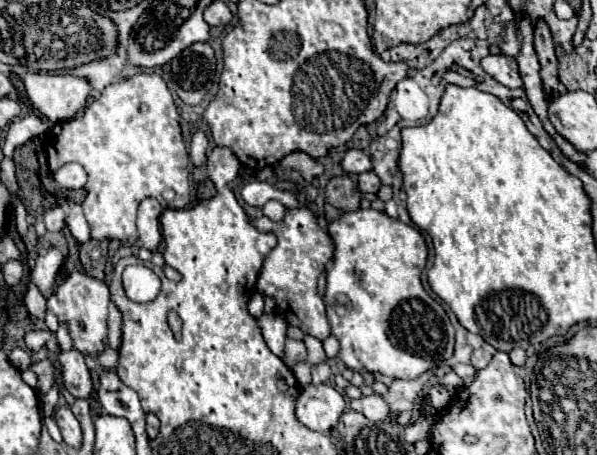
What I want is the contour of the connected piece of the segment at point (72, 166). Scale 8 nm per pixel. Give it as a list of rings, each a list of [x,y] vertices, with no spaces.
[[[66,163],[54,173],[54,181],[64,189],[82,189],[88,181],[88,175],[82,165],[78,163]]]

